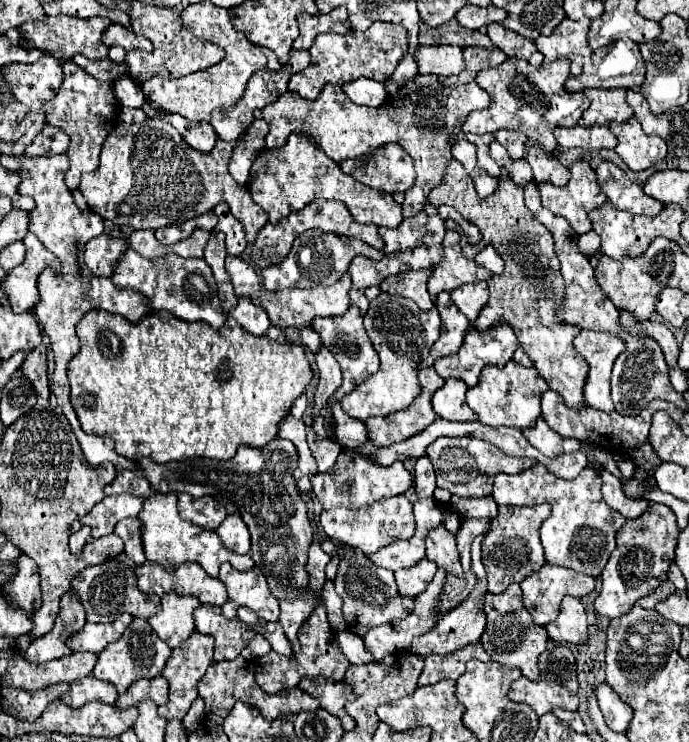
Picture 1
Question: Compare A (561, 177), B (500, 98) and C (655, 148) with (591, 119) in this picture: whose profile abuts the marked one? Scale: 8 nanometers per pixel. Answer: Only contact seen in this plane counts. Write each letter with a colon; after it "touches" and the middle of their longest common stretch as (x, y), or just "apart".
A: apart
B: touches (587, 107)
C: touches (621, 122)

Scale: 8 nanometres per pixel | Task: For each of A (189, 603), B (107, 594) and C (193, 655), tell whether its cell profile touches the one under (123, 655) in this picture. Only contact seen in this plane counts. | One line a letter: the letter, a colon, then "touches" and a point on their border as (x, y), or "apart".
A: touches (158, 635)
B: touches (141, 618)
C: touches (165, 661)

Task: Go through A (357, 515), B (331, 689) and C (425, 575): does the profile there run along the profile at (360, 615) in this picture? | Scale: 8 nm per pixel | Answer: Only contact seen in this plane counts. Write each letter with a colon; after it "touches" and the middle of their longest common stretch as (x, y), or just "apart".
A: touches (361, 551)
B: apart
C: touches (398, 588)

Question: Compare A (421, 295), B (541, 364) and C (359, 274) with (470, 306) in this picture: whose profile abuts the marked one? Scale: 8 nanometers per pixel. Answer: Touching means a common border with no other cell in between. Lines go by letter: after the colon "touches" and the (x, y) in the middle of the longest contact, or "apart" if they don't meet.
A: apart
B: touches (487, 300)
C: apart

